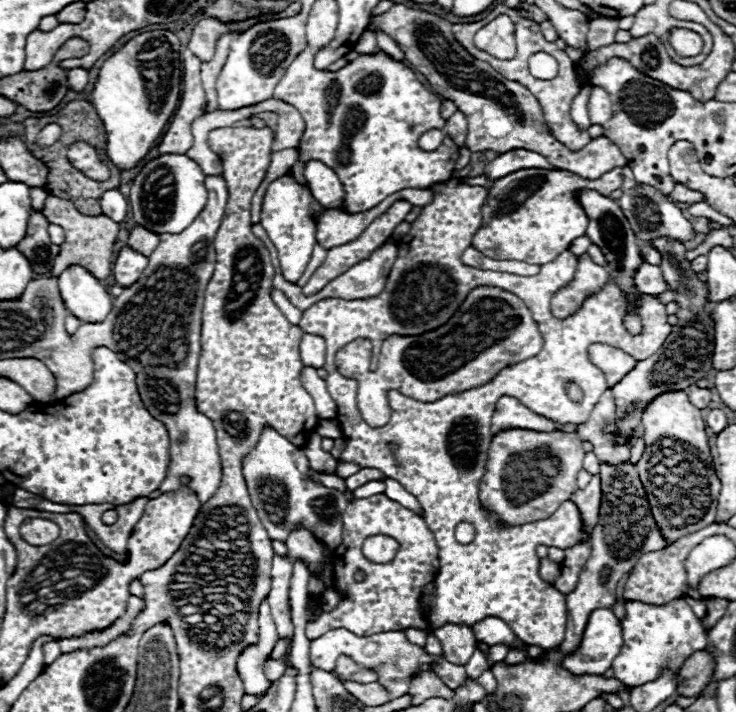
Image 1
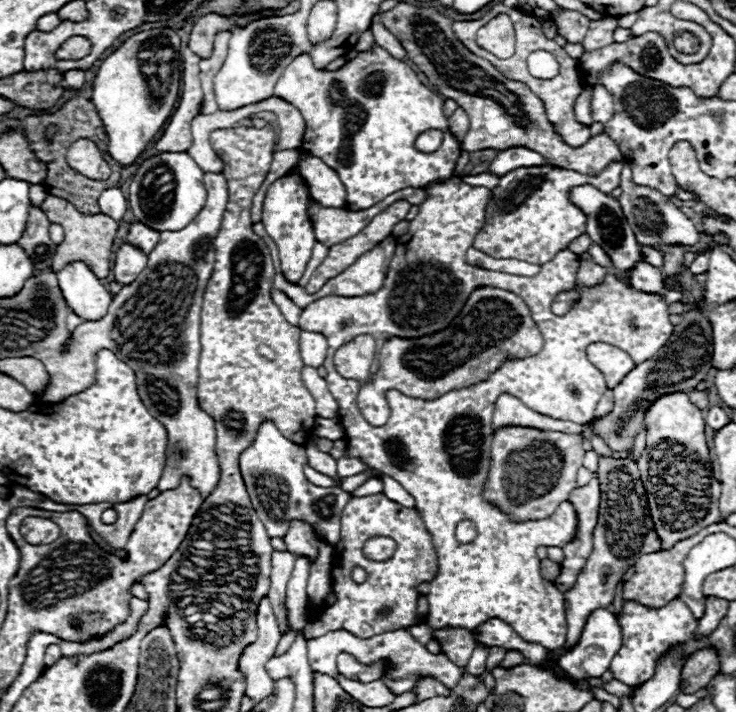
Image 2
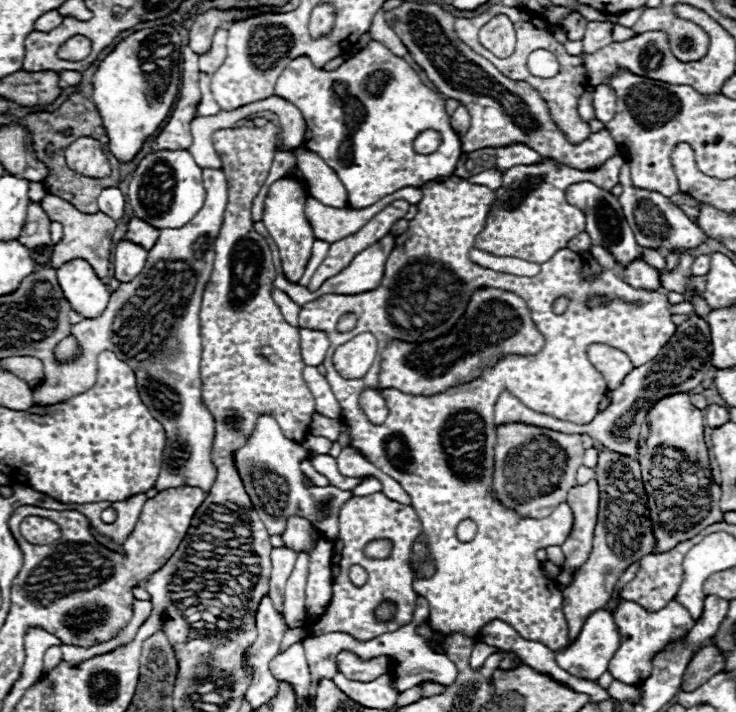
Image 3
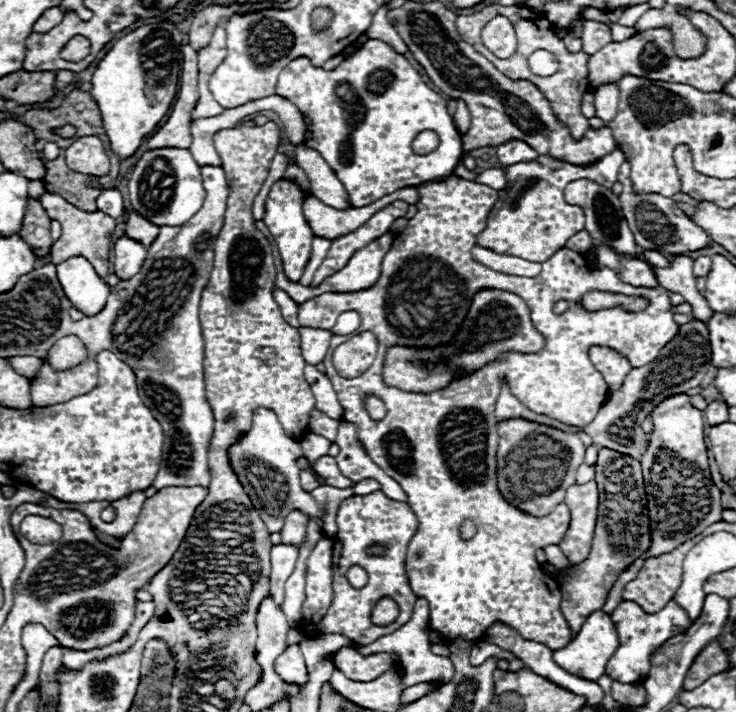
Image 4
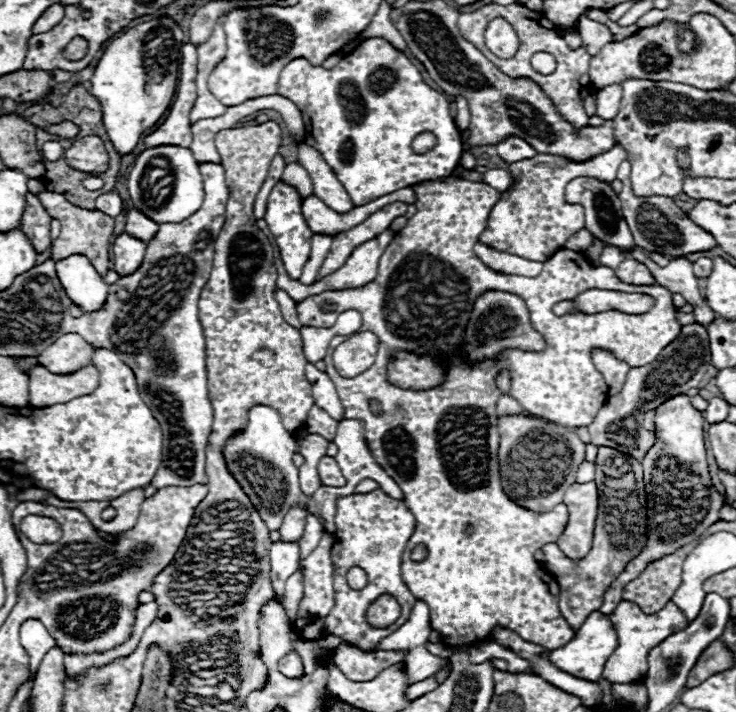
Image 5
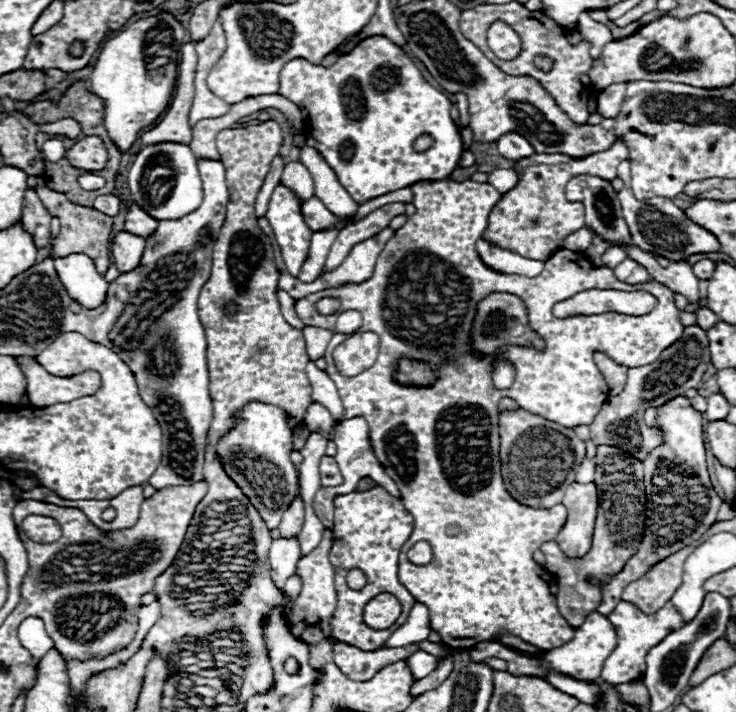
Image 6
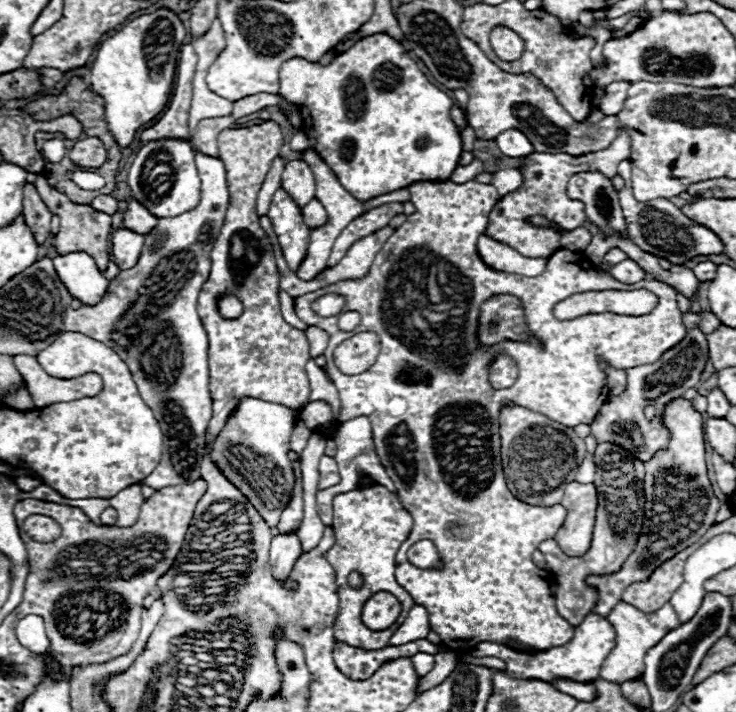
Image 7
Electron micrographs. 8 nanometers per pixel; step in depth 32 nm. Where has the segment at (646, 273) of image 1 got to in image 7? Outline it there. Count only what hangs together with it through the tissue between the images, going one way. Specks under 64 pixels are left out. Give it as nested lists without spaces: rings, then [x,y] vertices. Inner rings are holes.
[[[626,258],[620,264],[612,266],[610,272],[612,272],[612,276],[616,280],[622,280],[624,284],[636,284],[636,282],[640,282],[640,280],[646,278],[644,268],[640,268],[638,264],[634,264],[634,260],[630,260],[630,258]]]

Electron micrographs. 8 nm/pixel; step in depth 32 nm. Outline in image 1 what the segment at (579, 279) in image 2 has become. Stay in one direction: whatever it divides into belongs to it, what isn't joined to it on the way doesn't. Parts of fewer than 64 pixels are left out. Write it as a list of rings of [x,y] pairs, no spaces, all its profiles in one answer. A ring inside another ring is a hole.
[[[588,254],[578,256],[578,268],[574,280],[552,296],[550,302],[552,314],[556,318],[572,316],[588,296],[600,292],[606,286],[606,280],[608,280],[608,270],[604,266],[594,264]]]

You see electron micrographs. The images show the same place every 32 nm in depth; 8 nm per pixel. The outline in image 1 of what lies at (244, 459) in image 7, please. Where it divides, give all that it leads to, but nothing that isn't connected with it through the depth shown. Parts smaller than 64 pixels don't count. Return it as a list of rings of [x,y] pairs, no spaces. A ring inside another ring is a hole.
[[[266,428],[262,432],[256,448],[244,460],[244,476],[248,480],[250,498],[258,512],[258,518],[268,530],[268,536],[272,540],[286,542],[290,532],[298,524],[310,530],[314,538],[320,540],[324,546],[334,550],[338,548],[338,544],[342,544],[342,514],[348,502],[342,492],[314,482],[308,476],[308,470],[310,462],[306,460],[302,448],[292,446],[272,428]],[[370,481],[356,490],[354,490],[355,498],[366,498],[372,495],[384,493],[385,491],[385,484],[383,482],[378,481]]]

